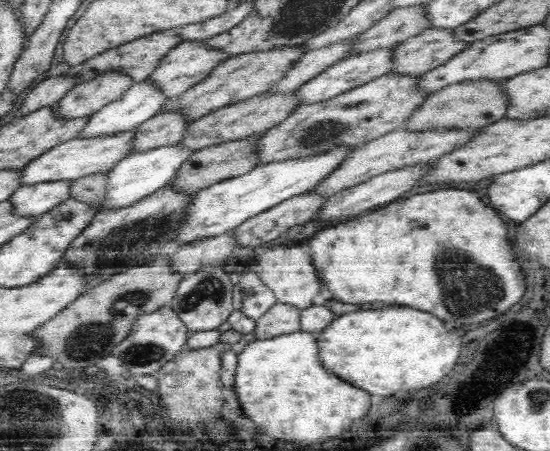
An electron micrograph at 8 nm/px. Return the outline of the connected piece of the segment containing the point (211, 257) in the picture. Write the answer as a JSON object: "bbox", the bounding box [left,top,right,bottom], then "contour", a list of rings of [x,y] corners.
{"bbox":[171,228,239,273],"contour":[[[235,228],[211,237],[199,237],[182,243],[171,259],[171,267],[177,272],[191,273],[204,265],[221,264],[231,257],[233,249],[239,246],[238,231]]]}

